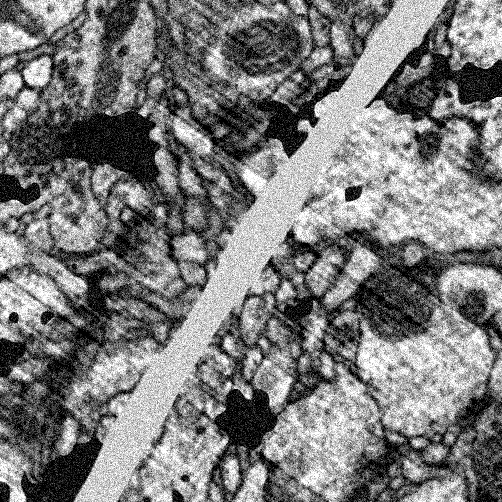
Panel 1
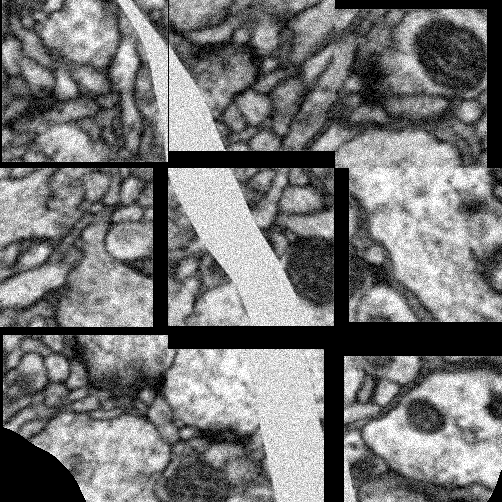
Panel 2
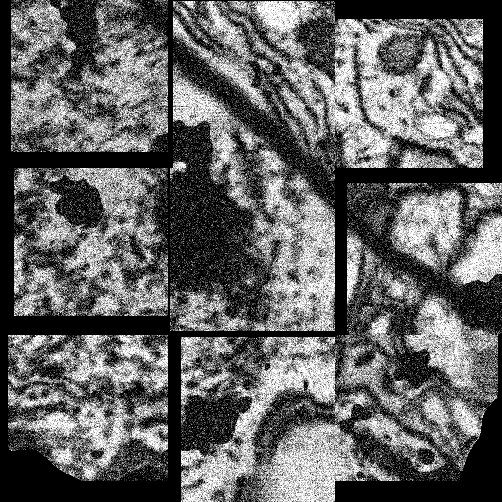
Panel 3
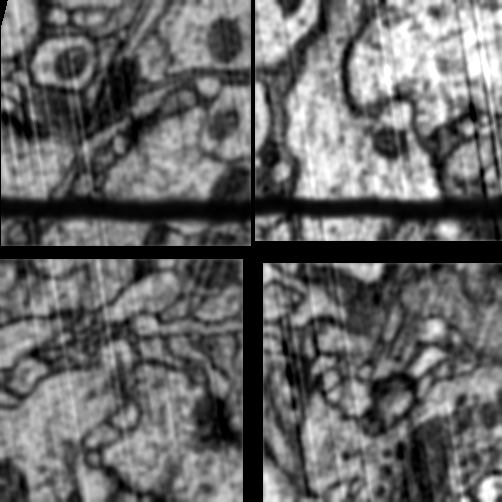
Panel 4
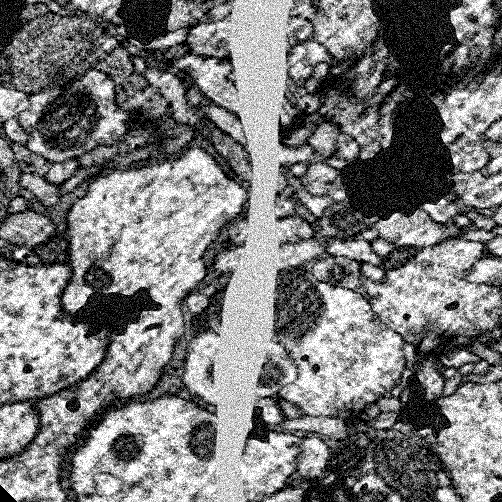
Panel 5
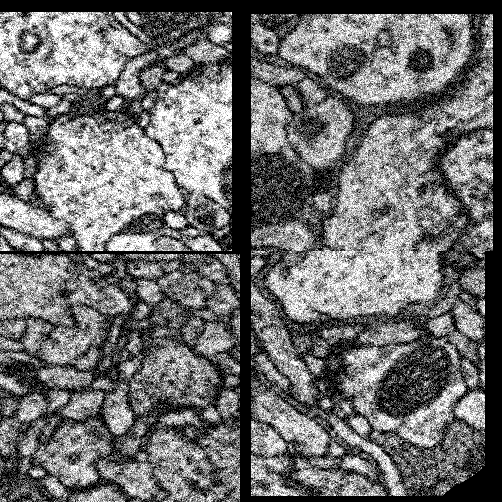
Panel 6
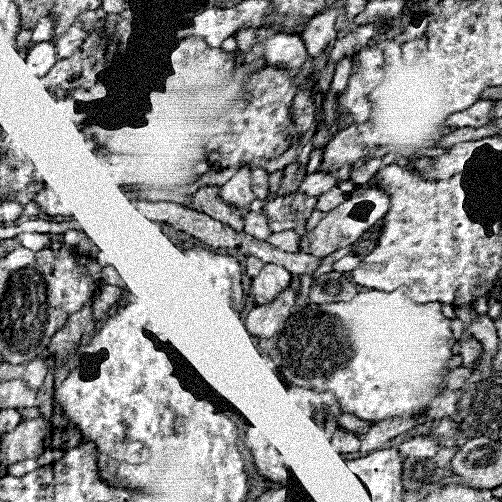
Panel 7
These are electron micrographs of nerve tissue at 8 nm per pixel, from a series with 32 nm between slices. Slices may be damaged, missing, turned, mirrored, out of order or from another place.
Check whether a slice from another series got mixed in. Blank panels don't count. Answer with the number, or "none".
3

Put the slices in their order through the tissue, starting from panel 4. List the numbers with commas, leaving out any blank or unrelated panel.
4, 5, 1, 2, 6, 7

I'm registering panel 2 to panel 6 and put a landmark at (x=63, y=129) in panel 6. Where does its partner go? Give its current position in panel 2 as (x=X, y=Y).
(x=101, y=373)

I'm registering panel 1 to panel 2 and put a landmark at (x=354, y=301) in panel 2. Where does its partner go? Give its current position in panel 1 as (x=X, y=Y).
(x=439, y=309)

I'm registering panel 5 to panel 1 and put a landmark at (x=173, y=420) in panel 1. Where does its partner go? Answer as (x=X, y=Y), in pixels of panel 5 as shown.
(x=489, y=146)

